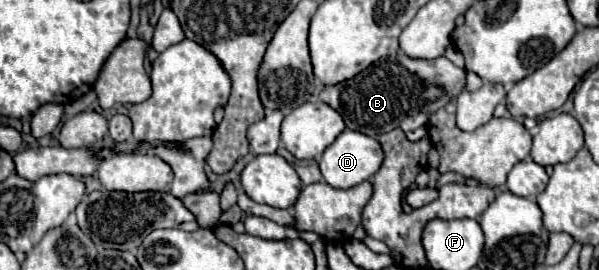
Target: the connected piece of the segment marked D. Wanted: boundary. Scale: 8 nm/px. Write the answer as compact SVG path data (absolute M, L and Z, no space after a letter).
M344 130L322 154L320 158L320 170L322 170L322 176L324 180L334 186L334 188L352 188L368 178L372 178L380 164L384 160L384 152L382 152L382 146L378 140L362 134L362 132L354 132L354 130Z

